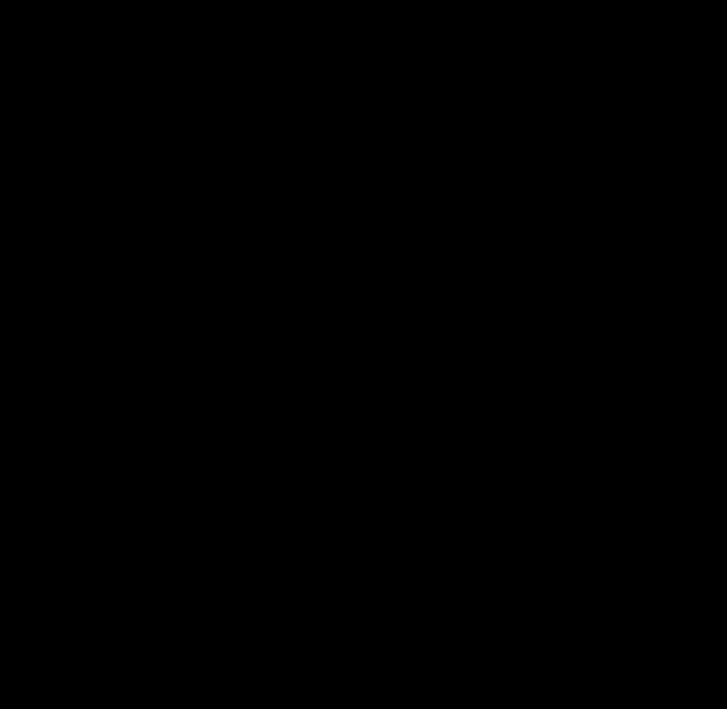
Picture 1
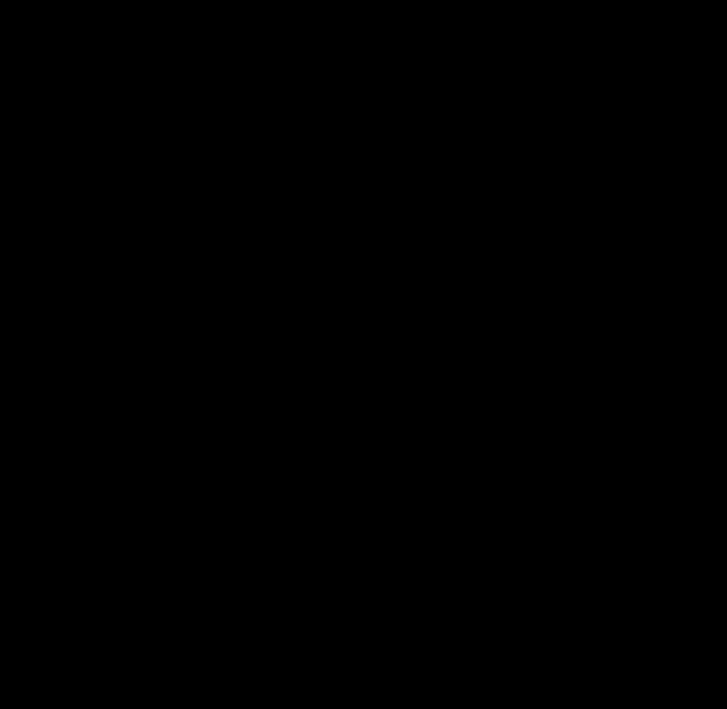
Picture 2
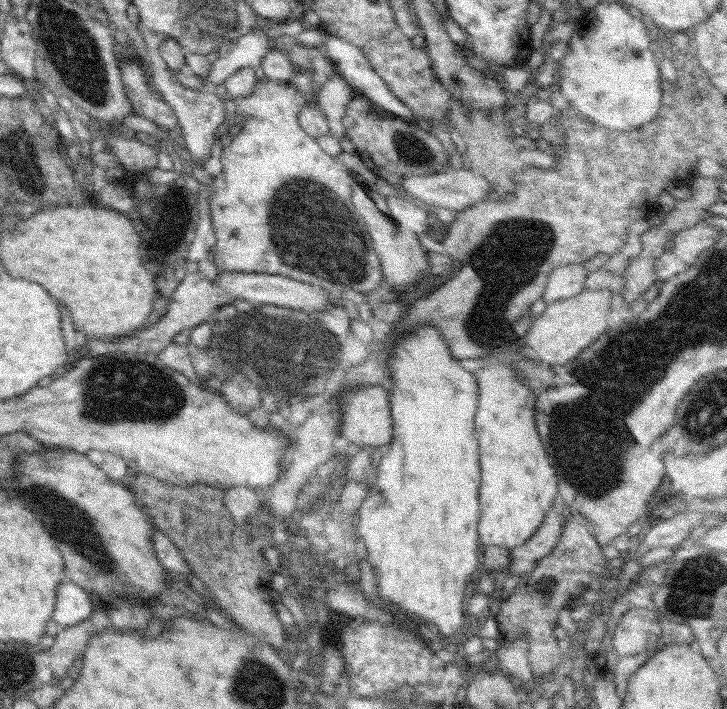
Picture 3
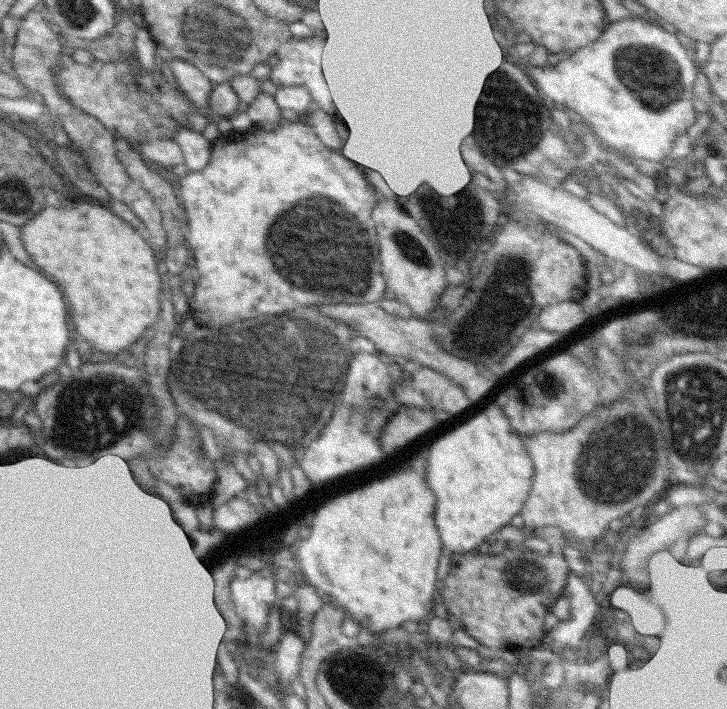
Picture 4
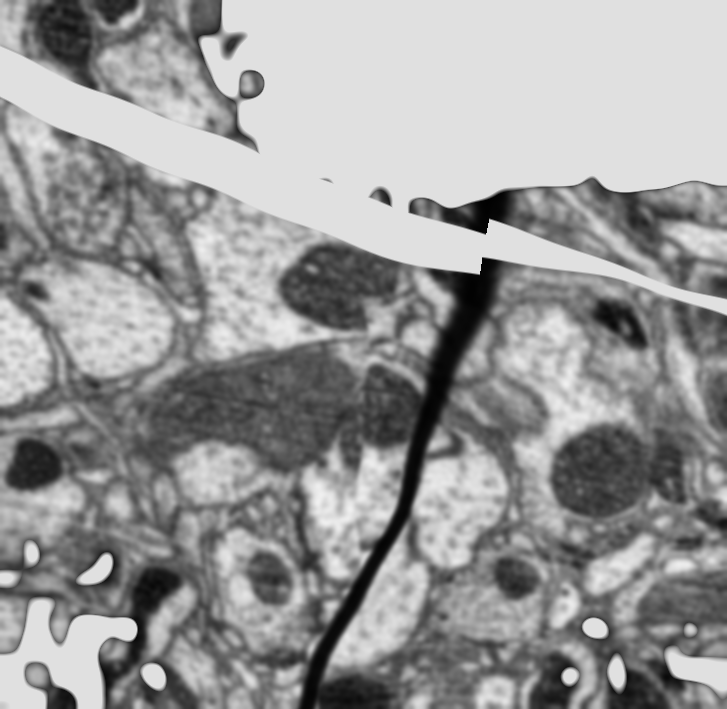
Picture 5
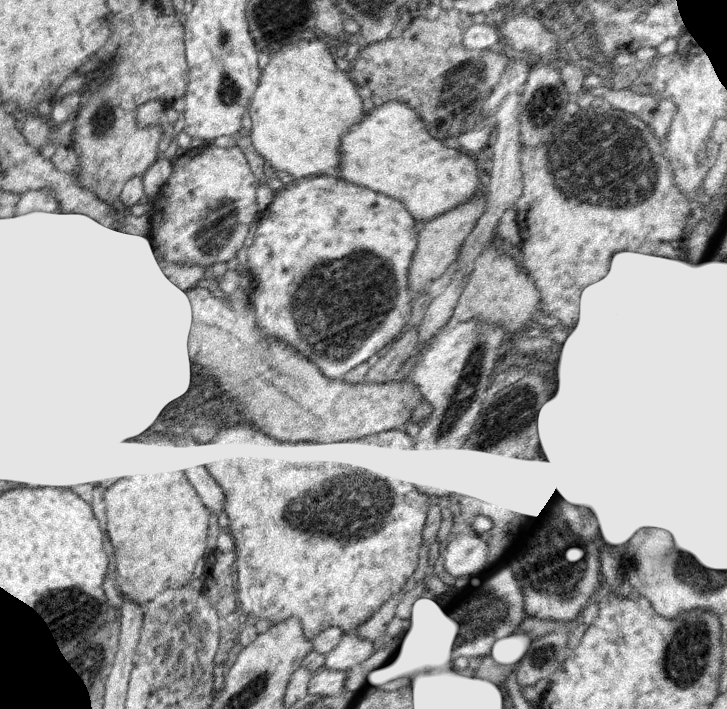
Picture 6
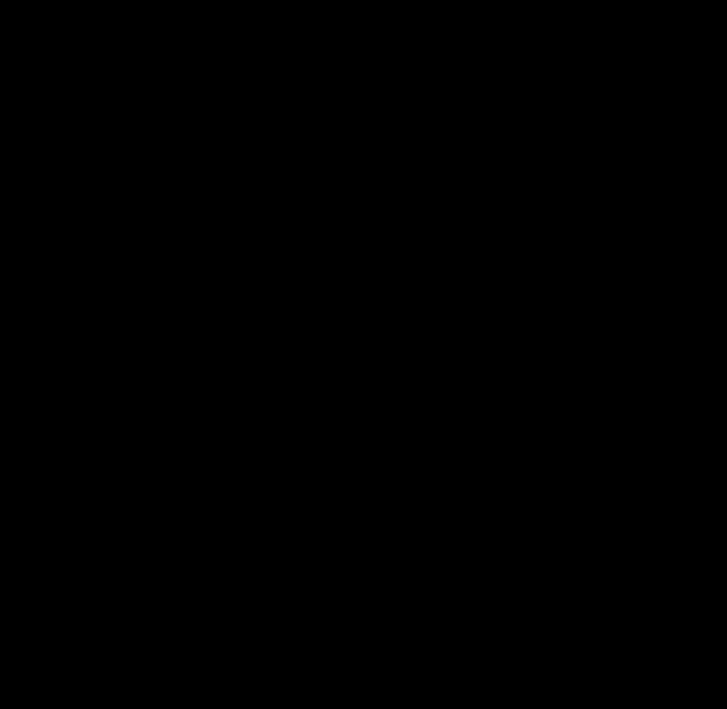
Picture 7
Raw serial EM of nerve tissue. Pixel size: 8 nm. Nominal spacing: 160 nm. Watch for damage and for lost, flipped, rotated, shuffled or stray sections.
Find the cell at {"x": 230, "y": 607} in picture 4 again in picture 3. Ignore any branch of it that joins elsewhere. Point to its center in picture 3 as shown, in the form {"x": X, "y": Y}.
{"x": 230, "y": 564}

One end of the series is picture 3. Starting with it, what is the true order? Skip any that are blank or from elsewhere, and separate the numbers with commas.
3, 4, 5, 6

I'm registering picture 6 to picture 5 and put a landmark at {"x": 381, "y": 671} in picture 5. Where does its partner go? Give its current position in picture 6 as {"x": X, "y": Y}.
{"x": 303, "y": 47}

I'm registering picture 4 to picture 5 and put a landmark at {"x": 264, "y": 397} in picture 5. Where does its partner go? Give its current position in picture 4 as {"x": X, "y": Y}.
{"x": 253, "y": 369}

